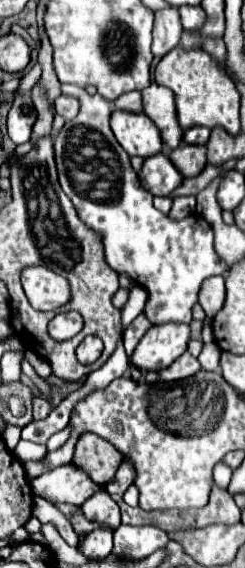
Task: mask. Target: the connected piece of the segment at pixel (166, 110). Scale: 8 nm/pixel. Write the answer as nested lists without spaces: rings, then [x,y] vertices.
[[[152,83],[148,89],[142,91],[144,99],[144,113],[156,123],[156,127],[164,133],[164,149],[176,149],[182,143],[182,127],[176,115],[176,101],[174,93],[168,87]]]

